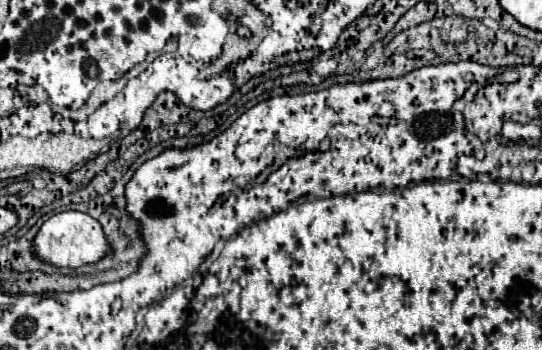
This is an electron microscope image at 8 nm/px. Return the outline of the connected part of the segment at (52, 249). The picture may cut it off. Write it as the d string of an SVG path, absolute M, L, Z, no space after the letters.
M60 211L52 215L42 223L36 237L32 239L32 255L54 267L76 269L102 259L102 255L106 255L108 251L110 249L106 237L102 235L102 227L98 227L98 221L80 211Z

